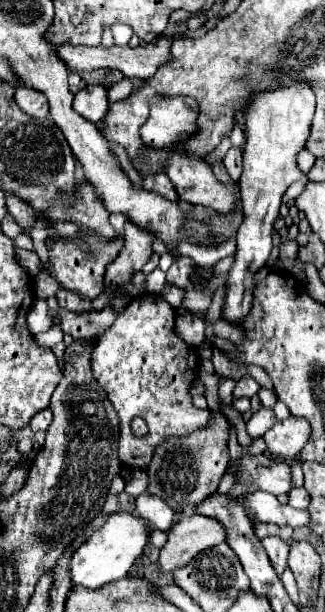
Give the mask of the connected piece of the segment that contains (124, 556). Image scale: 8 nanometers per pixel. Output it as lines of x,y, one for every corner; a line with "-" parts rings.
123,510
111,512
107,522
99,530
95,530
75,550
75,554
71,558
71,566
69,566
71,582
73,584
83,584
87,588
99,588
107,582
125,578
131,564
143,554
143,548
149,542
149,532
151,532
151,528
143,522
143,518
139,518
139,514
123,512

